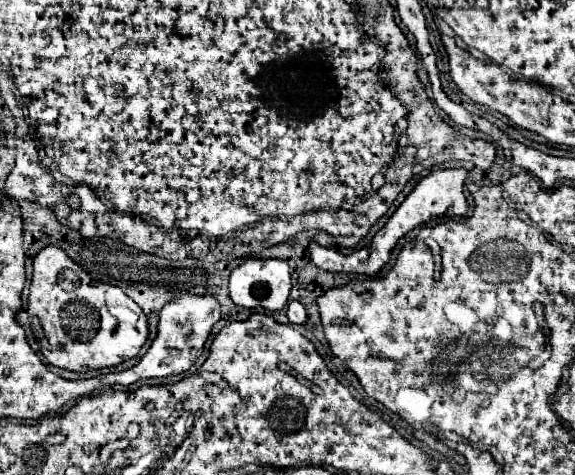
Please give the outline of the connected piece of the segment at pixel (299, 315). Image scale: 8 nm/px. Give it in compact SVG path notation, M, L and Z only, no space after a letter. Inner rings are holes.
M290 301L286 315L288 315L290 323L304 323L306 321L306 311L300 301Z

